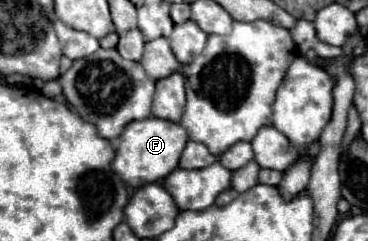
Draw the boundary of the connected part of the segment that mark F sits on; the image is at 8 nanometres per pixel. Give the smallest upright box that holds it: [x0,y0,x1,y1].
[112,118,188,186]

